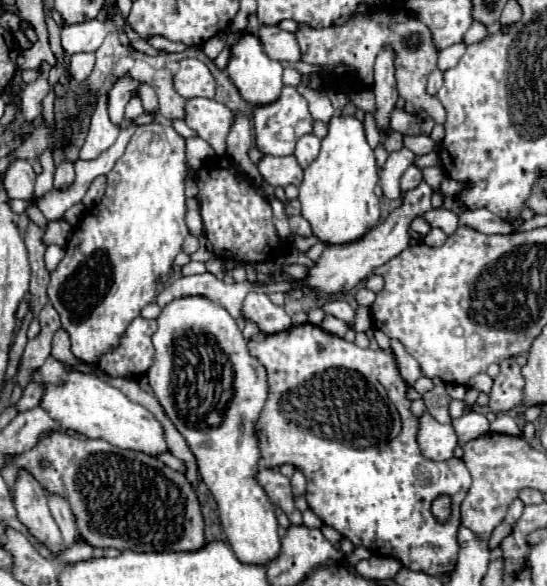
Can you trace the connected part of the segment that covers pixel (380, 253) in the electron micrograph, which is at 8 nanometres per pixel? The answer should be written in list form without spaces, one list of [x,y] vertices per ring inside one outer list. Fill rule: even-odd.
[[[421,181],[421,185],[413,191],[407,191],[403,195],[403,203],[397,209],[393,209],[383,223],[369,229],[369,233],[365,233],[365,237],[351,241],[351,243],[343,243],[343,245],[327,245],[323,255],[319,257],[319,261],[311,267],[309,277],[305,279],[307,285],[319,293],[329,293],[329,295],[335,295],[341,291],[351,291],[353,287],[357,287],[375,267],[385,265],[389,259],[397,257],[397,253],[401,253],[409,247],[411,221],[433,209],[431,193],[433,193],[431,187],[425,181]]]

